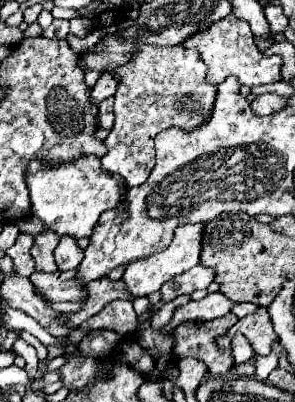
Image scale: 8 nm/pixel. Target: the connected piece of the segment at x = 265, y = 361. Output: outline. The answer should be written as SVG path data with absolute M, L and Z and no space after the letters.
M253 350L253 358L255 361L255 377L257 380L266 381L269 374L278 366L278 356L275 352L271 352L267 356L262 356Z

